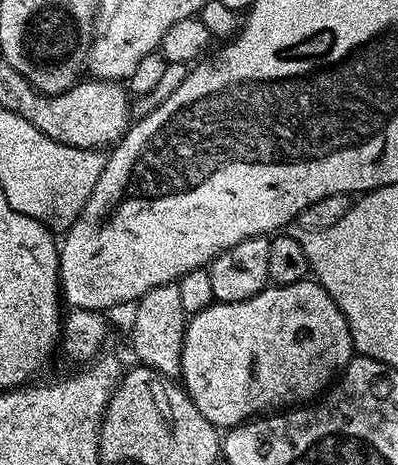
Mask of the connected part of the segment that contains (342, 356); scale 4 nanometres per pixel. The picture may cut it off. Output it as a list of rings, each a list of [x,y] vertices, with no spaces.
[[[306,278],[293,285],[268,285],[263,288],[261,293],[257,293],[245,301],[237,301],[236,303],[214,302],[211,306],[198,311],[196,315],[190,316],[187,320],[187,331],[183,334],[181,383],[188,397],[197,405],[197,409],[201,409],[201,417],[209,420],[214,427],[230,429],[236,427],[239,423],[247,422],[252,417],[259,417],[264,413],[271,413],[276,409],[286,408],[288,405],[303,405],[308,401],[314,400],[336,378],[337,373],[342,372],[343,368],[351,362],[352,358],[353,348],[349,325],[345,321],[341,309],[337,309],[333,297],[329,297],[329,293],[325,293],[325,289],[320,283]]]

